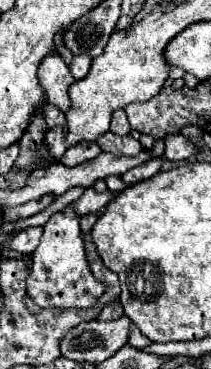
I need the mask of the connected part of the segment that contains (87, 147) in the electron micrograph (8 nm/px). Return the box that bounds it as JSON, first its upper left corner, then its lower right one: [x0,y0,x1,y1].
[61,141,101,167]

